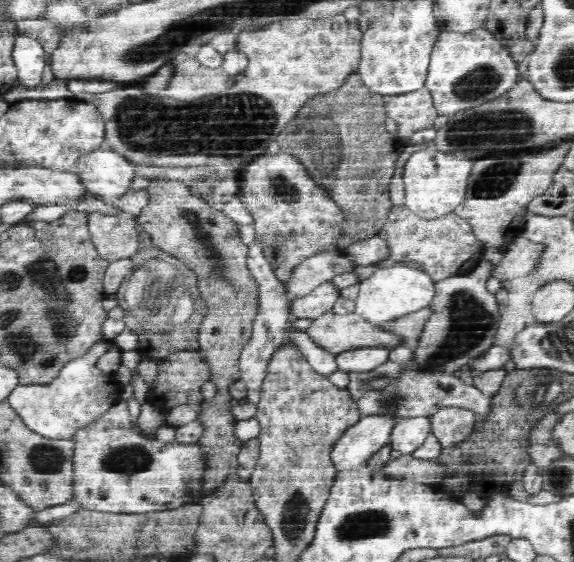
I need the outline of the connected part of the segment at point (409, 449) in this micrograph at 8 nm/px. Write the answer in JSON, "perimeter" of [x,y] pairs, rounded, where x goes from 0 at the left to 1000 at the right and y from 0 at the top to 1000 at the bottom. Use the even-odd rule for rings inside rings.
{"perimeter":[[[716,742],[686,754],[681,774],[681,799],[702,808],[721,808],[742,785],[751,760],[746,744]]]}

